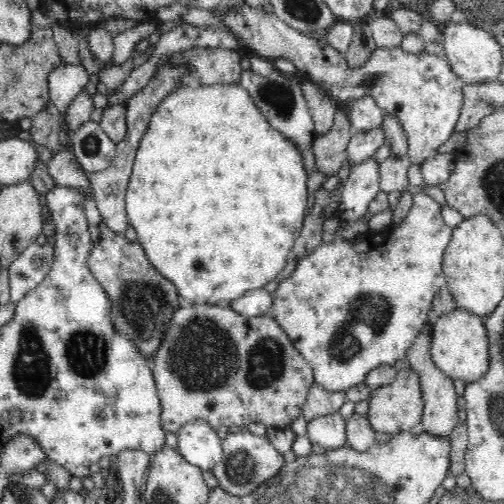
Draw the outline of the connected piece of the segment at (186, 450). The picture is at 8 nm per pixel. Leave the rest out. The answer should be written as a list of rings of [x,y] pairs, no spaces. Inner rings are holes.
[[[205,421],[187,422],[178,430],[177,453],[192,466],[200,470],[211,470],[220,462],[223,454],[223,441],[218,433]]]

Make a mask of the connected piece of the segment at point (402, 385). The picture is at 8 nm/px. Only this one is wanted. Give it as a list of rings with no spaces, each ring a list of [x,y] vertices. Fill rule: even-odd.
[[[413,369],[400,370],[392,384],[376,389],[371,393],[368,401],[366,417],[374,431],[392,434],[413,432],[417,430],[423,415],[420,377]]]

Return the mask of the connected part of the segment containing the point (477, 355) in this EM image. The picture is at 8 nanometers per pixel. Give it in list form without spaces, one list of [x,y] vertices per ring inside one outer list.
[[[457,308],[442,314],[439,319],[433,318],[429,326],[429,357],[432,358],[437,369],[444,372],[450,379],[460,379],[464,383],[477,382],[478,379],[481,379],[481,376],[489,368],[488,338],[486,338],[481,318],[464,309]]]

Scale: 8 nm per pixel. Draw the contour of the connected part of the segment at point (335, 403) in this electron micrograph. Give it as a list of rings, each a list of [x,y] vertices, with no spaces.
[[[313,383],[308,390],[302,413],[306,422],[318,415],[329,415],[338,412],[339,408],[347,402],[344,391],[328,391],[326,387]]]

